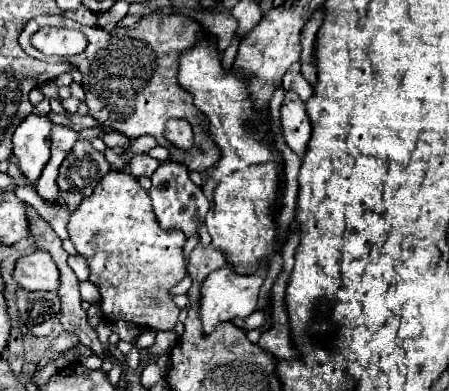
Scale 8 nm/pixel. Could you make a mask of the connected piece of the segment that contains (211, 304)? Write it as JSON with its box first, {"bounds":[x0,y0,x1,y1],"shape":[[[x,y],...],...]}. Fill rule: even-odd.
{"bounds":[200,262,268,332],"shape":[[[268,262],[260,264],[260,268],[252,274],[252,276],[240,276],[238,272],[232,272],[232,268],[224,266],[224,268],[218,268],[216,272],[212,272],[204,284],[202,284],[202,300],[200,300],[200,316],[202,316],[202,326],[204,326],[204,332],[212,332],[212,328],[218,324],[218,322],[224,322],[224,320],[234,320],[234,318],[246,318],[248,314],[252,314],[256,310],[256,304],[258,304],[258,292],[260,292],[260,286],[264,284],[266,280],[266,274],[268,274]]]}

